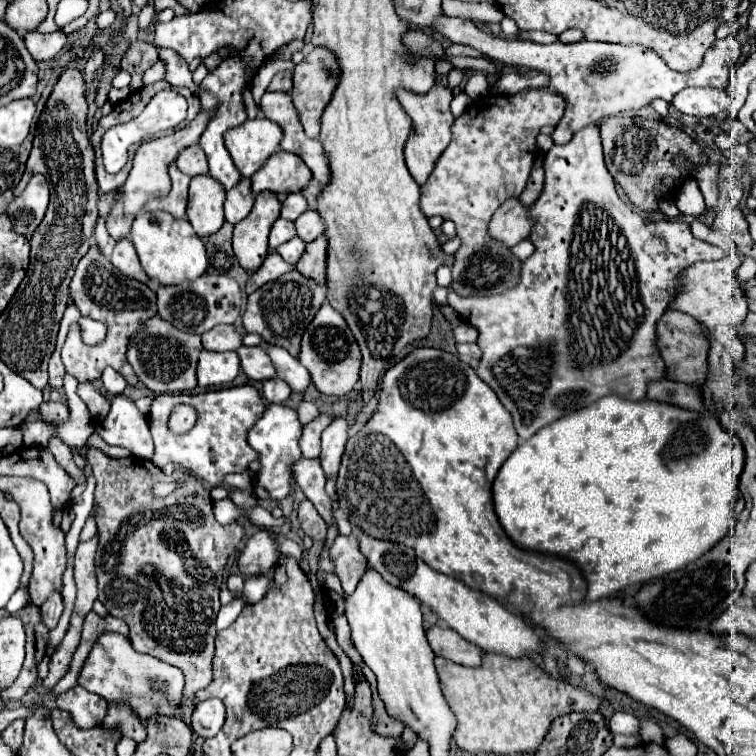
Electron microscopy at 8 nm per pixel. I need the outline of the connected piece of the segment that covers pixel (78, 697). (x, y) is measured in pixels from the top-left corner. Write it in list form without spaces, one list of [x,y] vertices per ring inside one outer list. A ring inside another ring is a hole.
[[[81,685],[61,693],[57,697],[57,707],[71,715],[77,729],[99,727],[107,715],[107,701],[95,693],[85,691]]]

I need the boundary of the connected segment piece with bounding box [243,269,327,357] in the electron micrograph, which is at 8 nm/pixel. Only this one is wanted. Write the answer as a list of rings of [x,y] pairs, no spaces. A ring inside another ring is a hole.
[[[297,269],[281,275],[279,279],[263,285],[247,297],[247,309],[243,313],[243,327],[247,333],[257,333],[265,343],[287,349],[293,357],[299,355],[303,329],[313,321],[319,307],[327,299],[327,285],[301,275]],[[301,323],[301,325],[299,325]]]

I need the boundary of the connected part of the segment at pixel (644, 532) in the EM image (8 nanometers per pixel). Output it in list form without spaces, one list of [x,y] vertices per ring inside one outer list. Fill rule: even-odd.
[[[607,395],[591,403],[589,407],[571,411],[563,419],[549,423],[547,427],[537,431],[533,439],[523,441],[511,453],[511,457],[501,465],[497,473],[497,515],[507,535],[511,535],[511,539],[517,545],[541,553],[555,553],[575,561],[589,583],[587,599],[611,597],[619,593],[623,587],[631,587],[637,583],[643,585],[649,579],[657,579],[661,575],[667,575],[669,571],[677,571],[677,567],[685,567],[685,563],[693,563],[693,559],[699,559],[705,551],[709,551],[709,547],[721,541],[735,523],[735,517],[731,513],[731,503],[739,495],[739,477],[743,473],[743,465],[745,465],[745,451],[741,439],[729,429],[725,429],[719,417],[709,413],[703,415],[699,411],[683,409],[661,401],[649,401],[649,399],[629,401],[621,395]]]

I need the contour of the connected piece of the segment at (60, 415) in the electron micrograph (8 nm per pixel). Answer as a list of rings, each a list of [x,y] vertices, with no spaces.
[[[43,403],[37,411],[33,411],[33,415],[29,415],[29,419],[43,419],[47,423],[61,423],[67,419],[67,415],[69,415],[69,411],[63,403]]]

